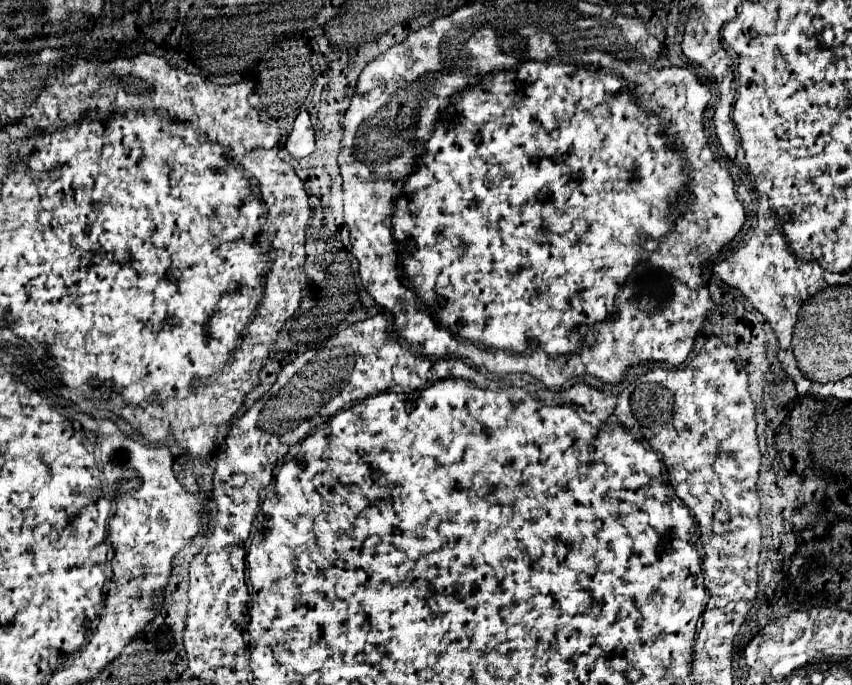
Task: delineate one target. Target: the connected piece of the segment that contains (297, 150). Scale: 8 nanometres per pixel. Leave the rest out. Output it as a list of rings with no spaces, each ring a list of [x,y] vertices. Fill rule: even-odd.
[[[308,111],[298,113],[294,121],[294,129],[286,141],[286,151],[294,159],[302,159],[314,151],[314,129],[312,129]]]

